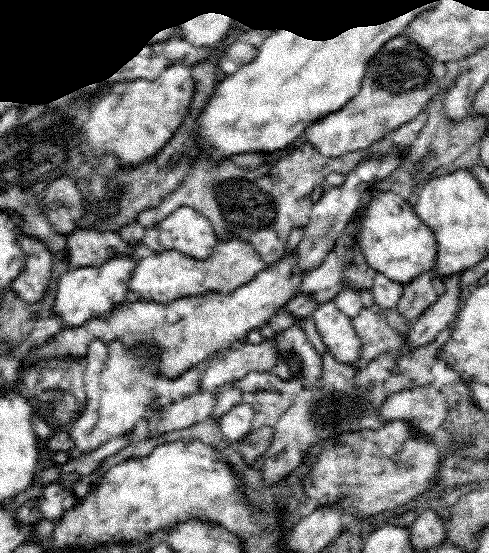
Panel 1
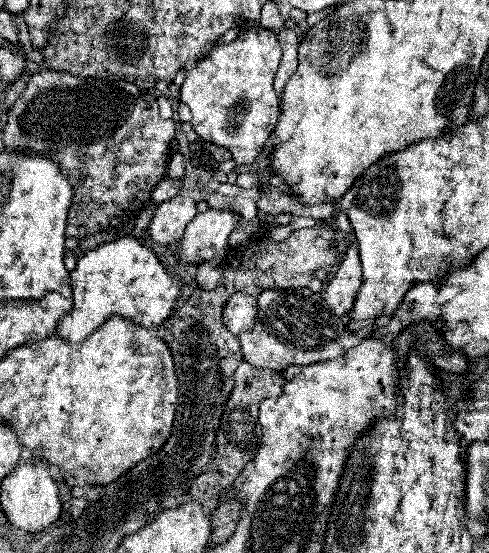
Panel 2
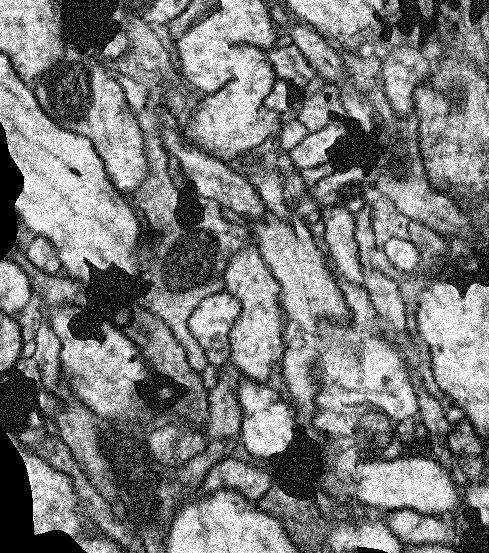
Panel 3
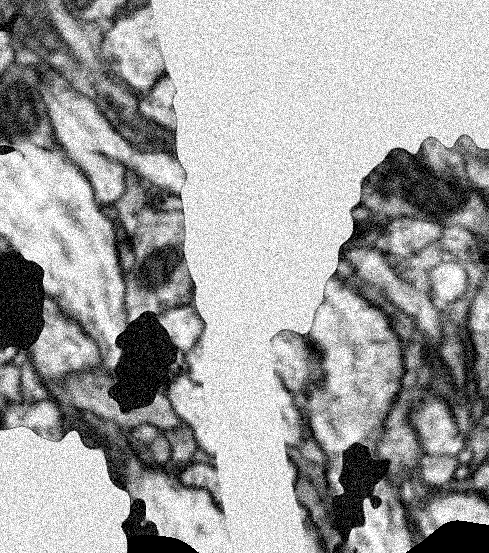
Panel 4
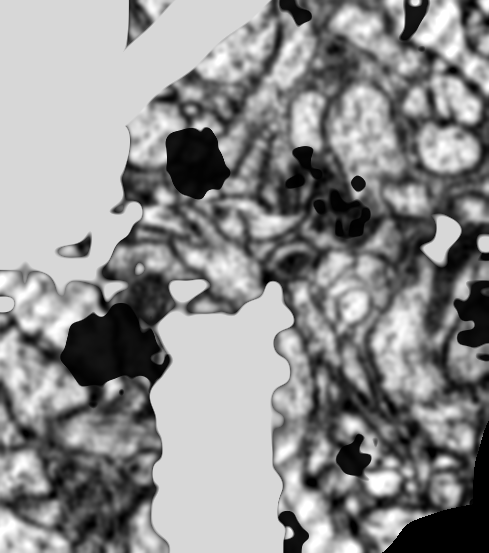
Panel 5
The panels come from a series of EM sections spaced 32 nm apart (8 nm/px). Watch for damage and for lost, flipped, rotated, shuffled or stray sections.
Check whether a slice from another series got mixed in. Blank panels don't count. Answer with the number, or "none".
2

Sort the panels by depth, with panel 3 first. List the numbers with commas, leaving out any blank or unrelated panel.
3, 1, 5, 4

